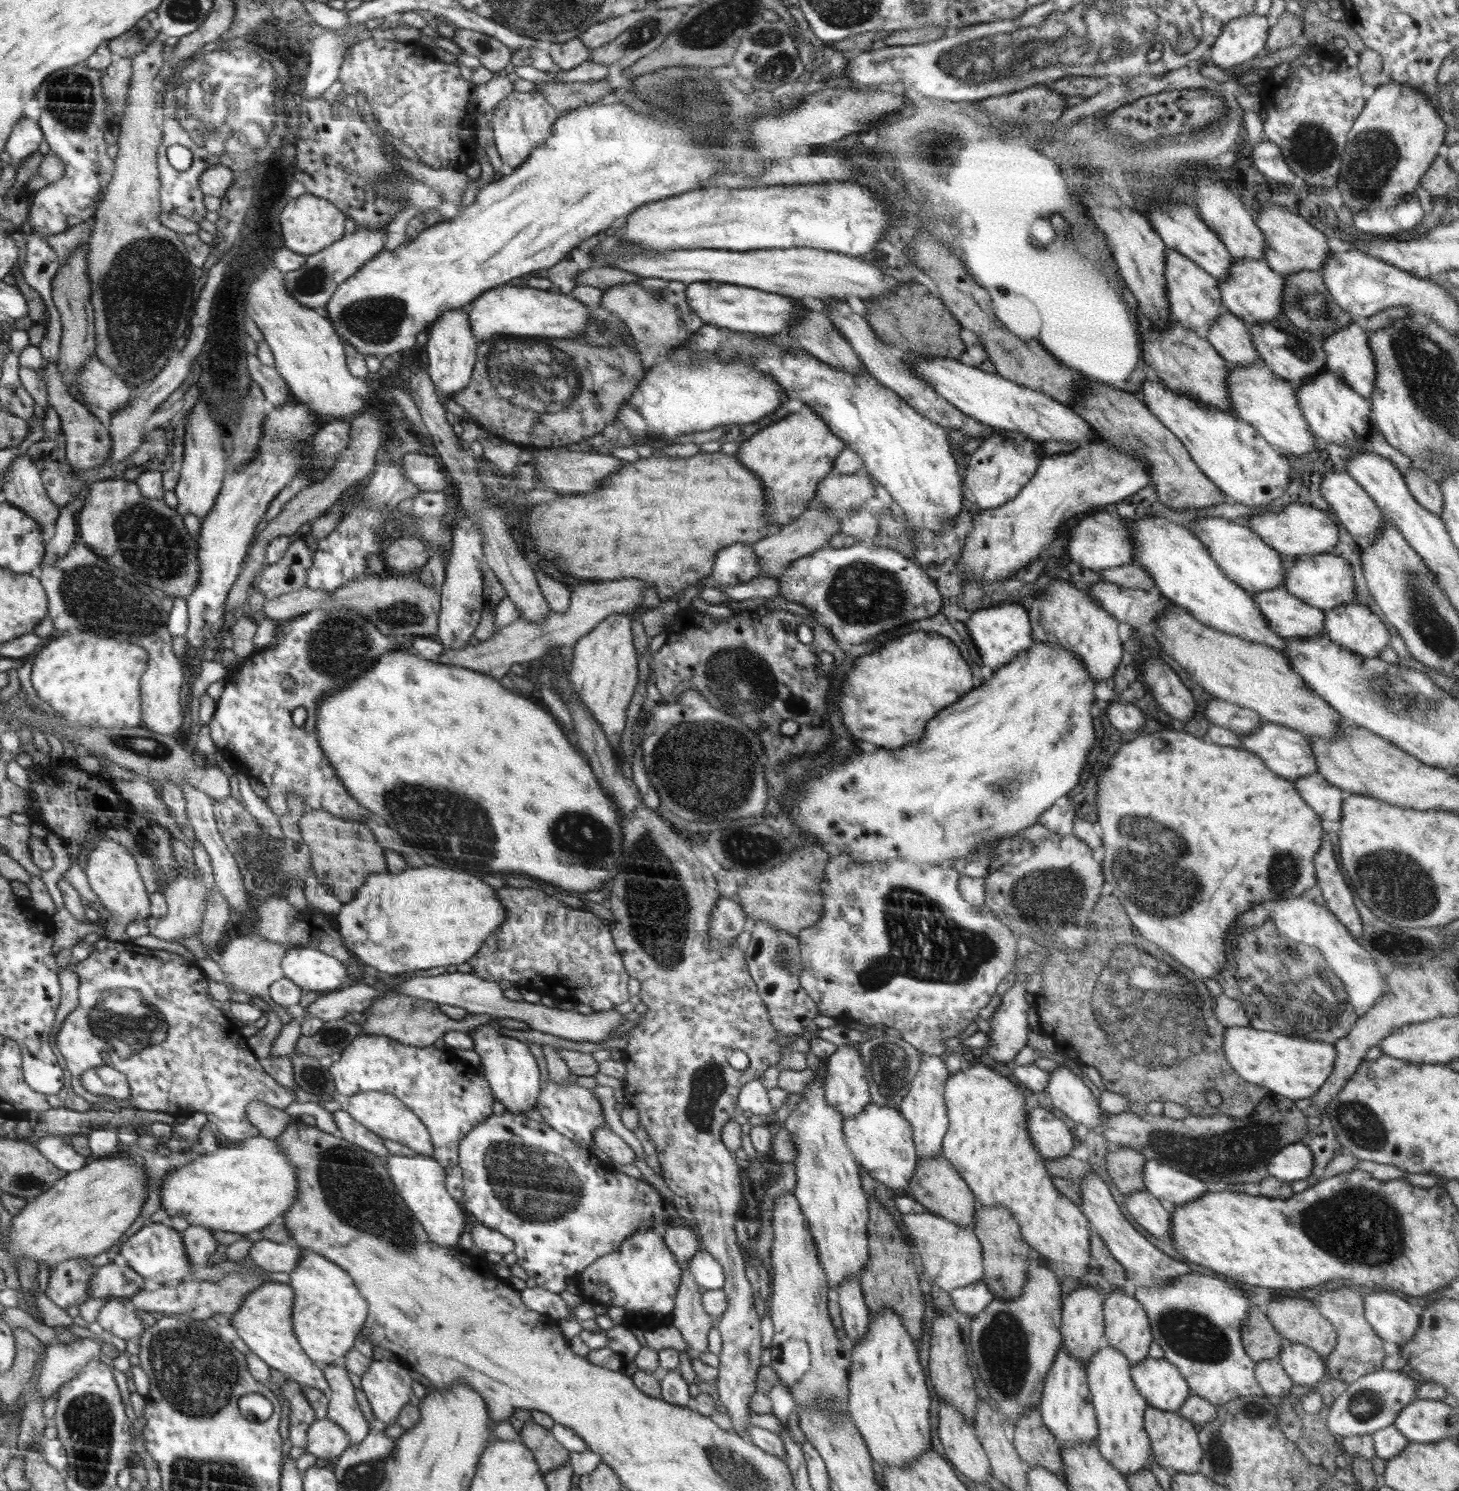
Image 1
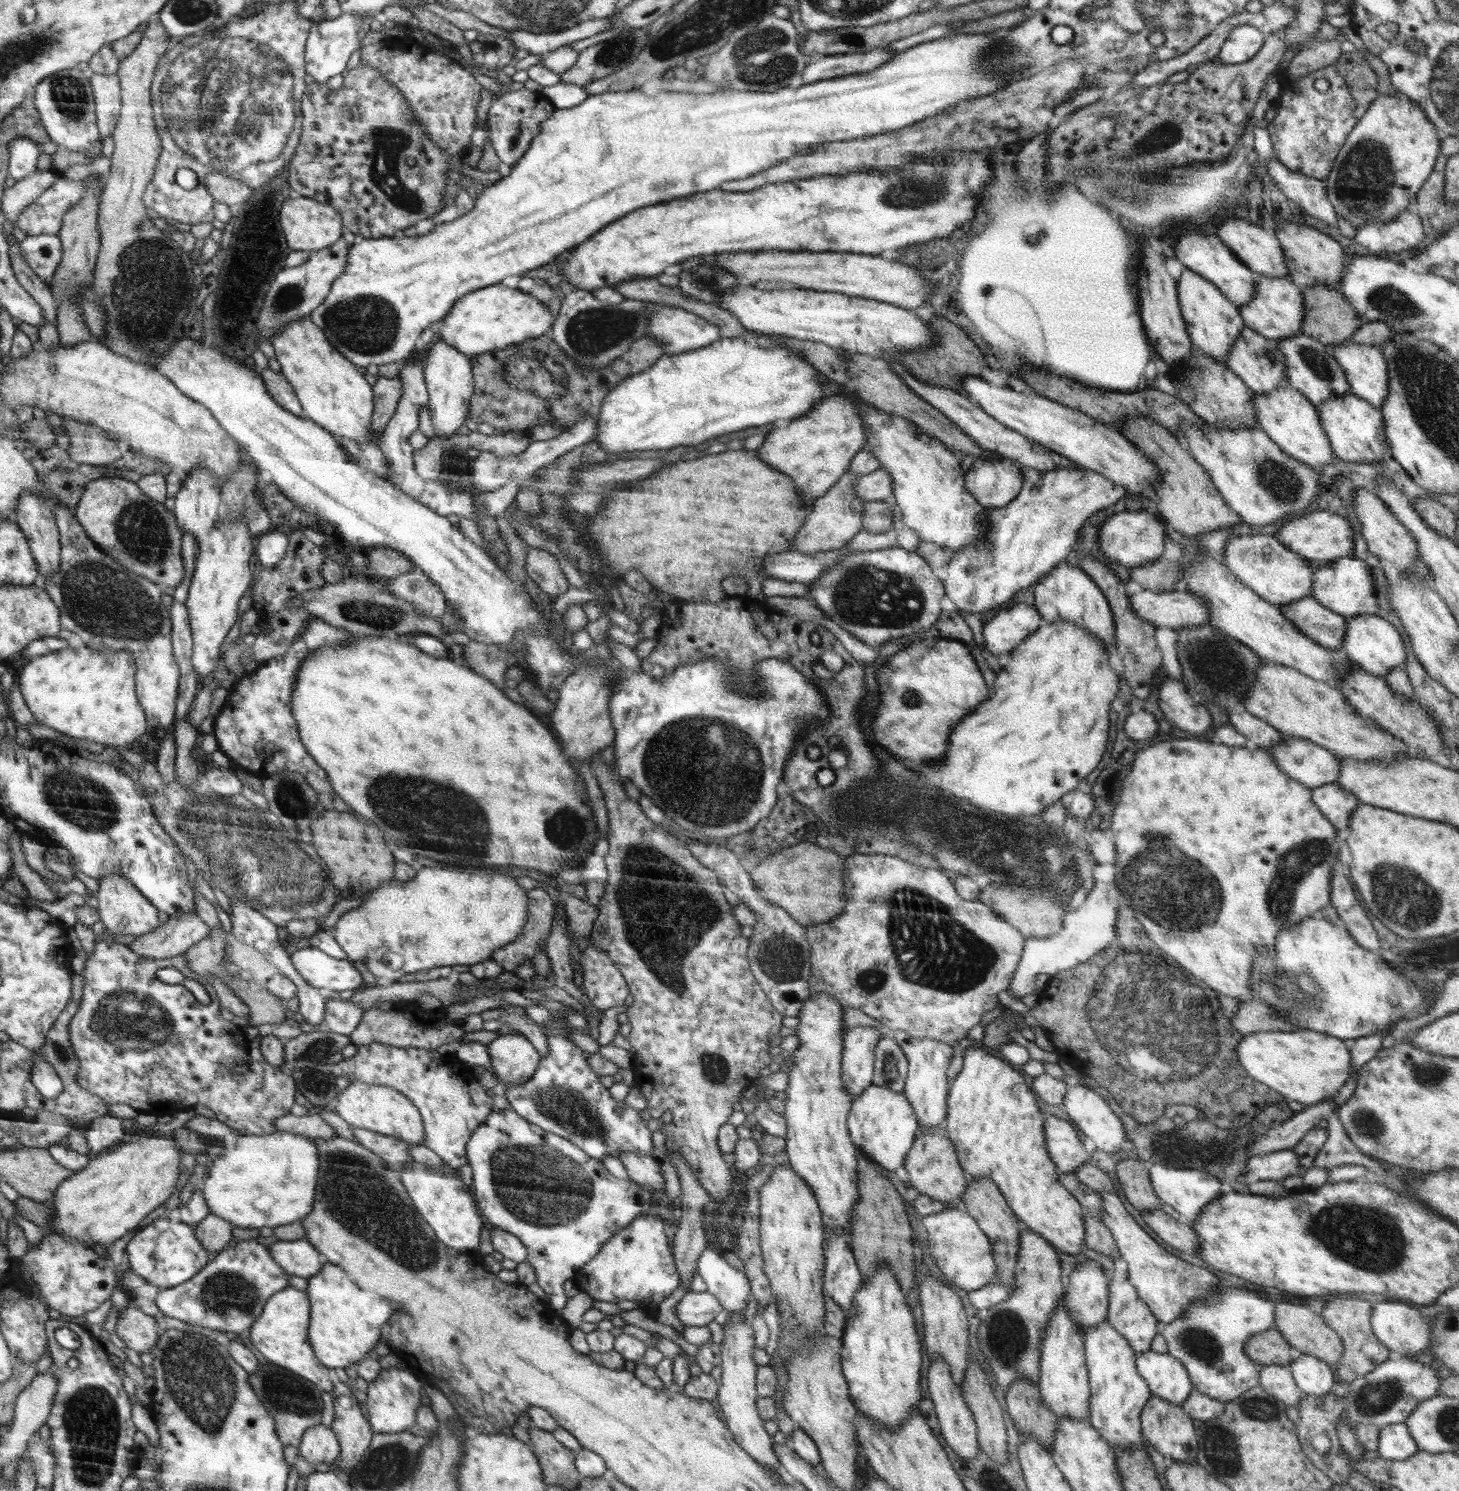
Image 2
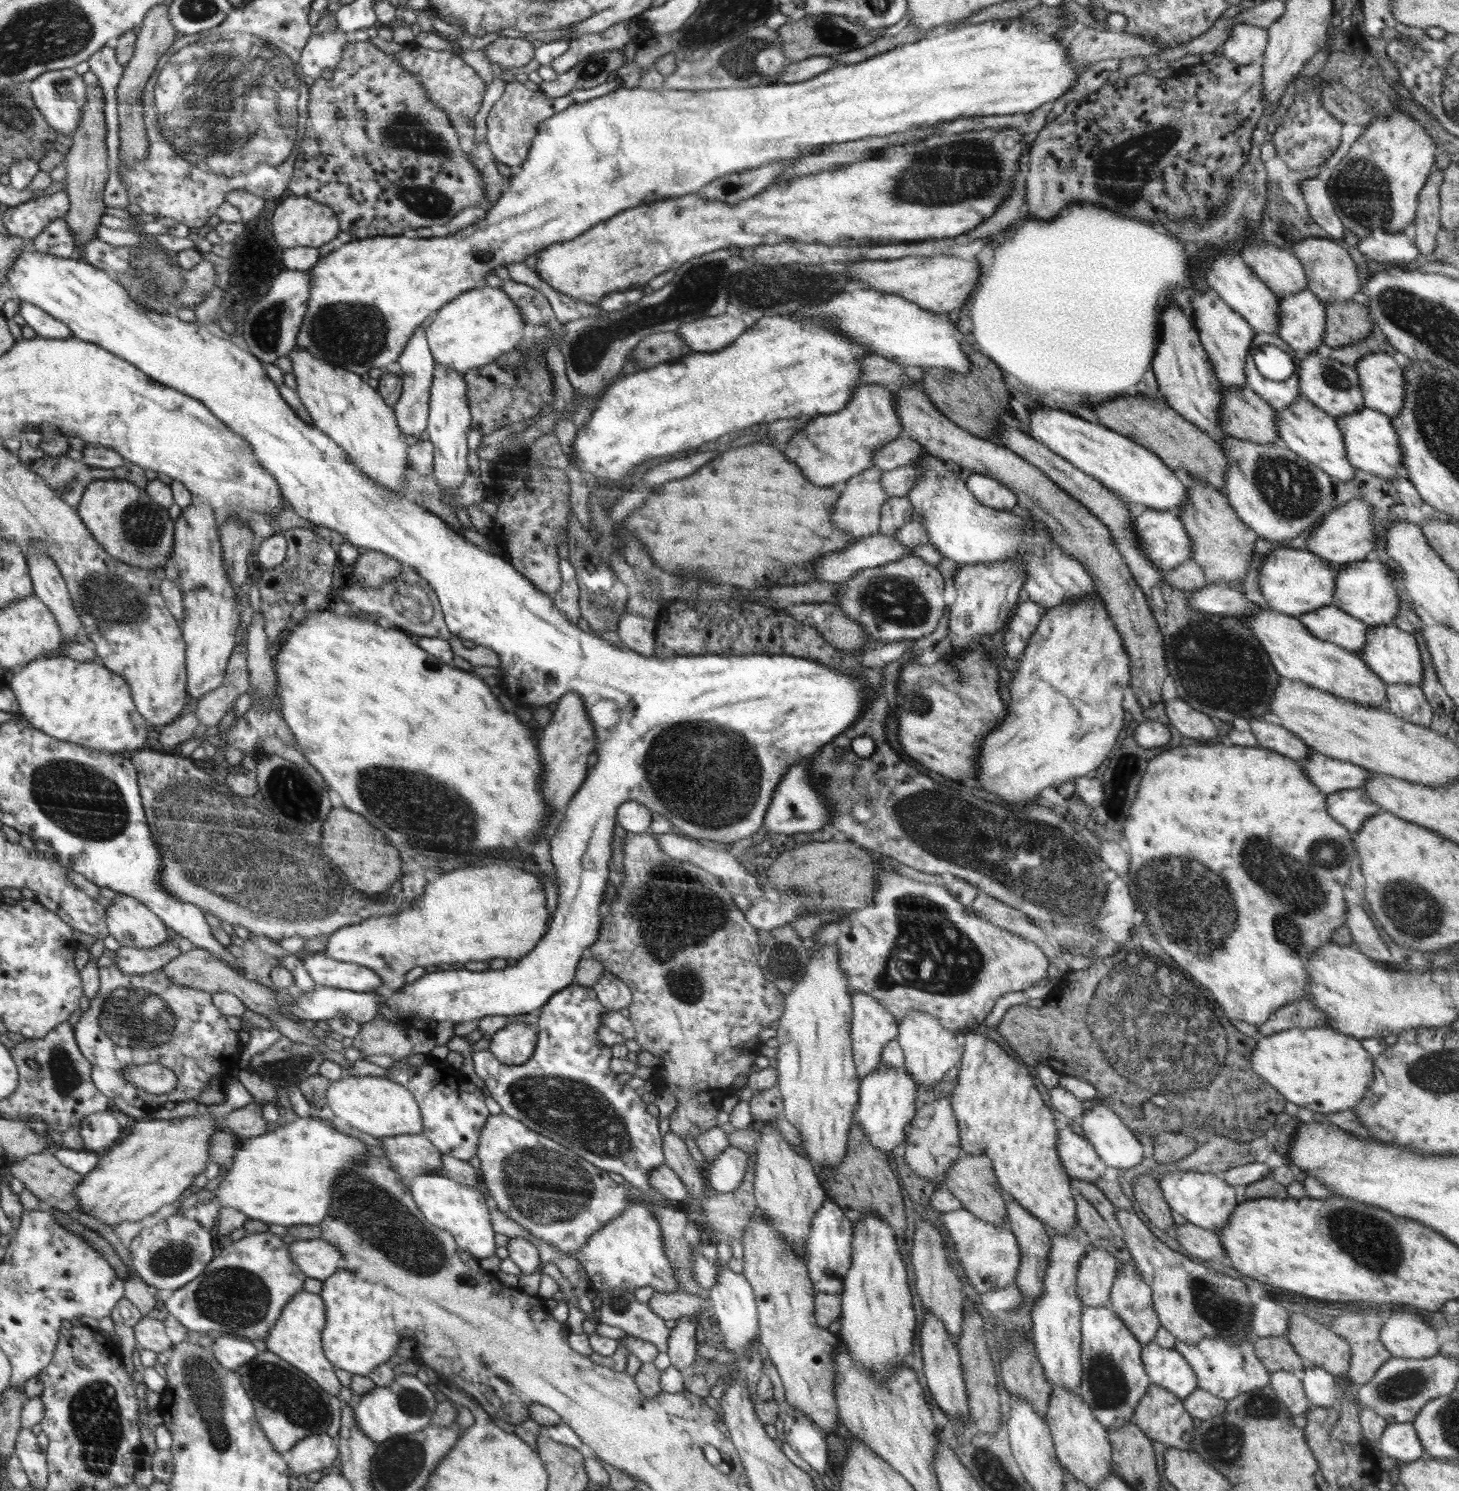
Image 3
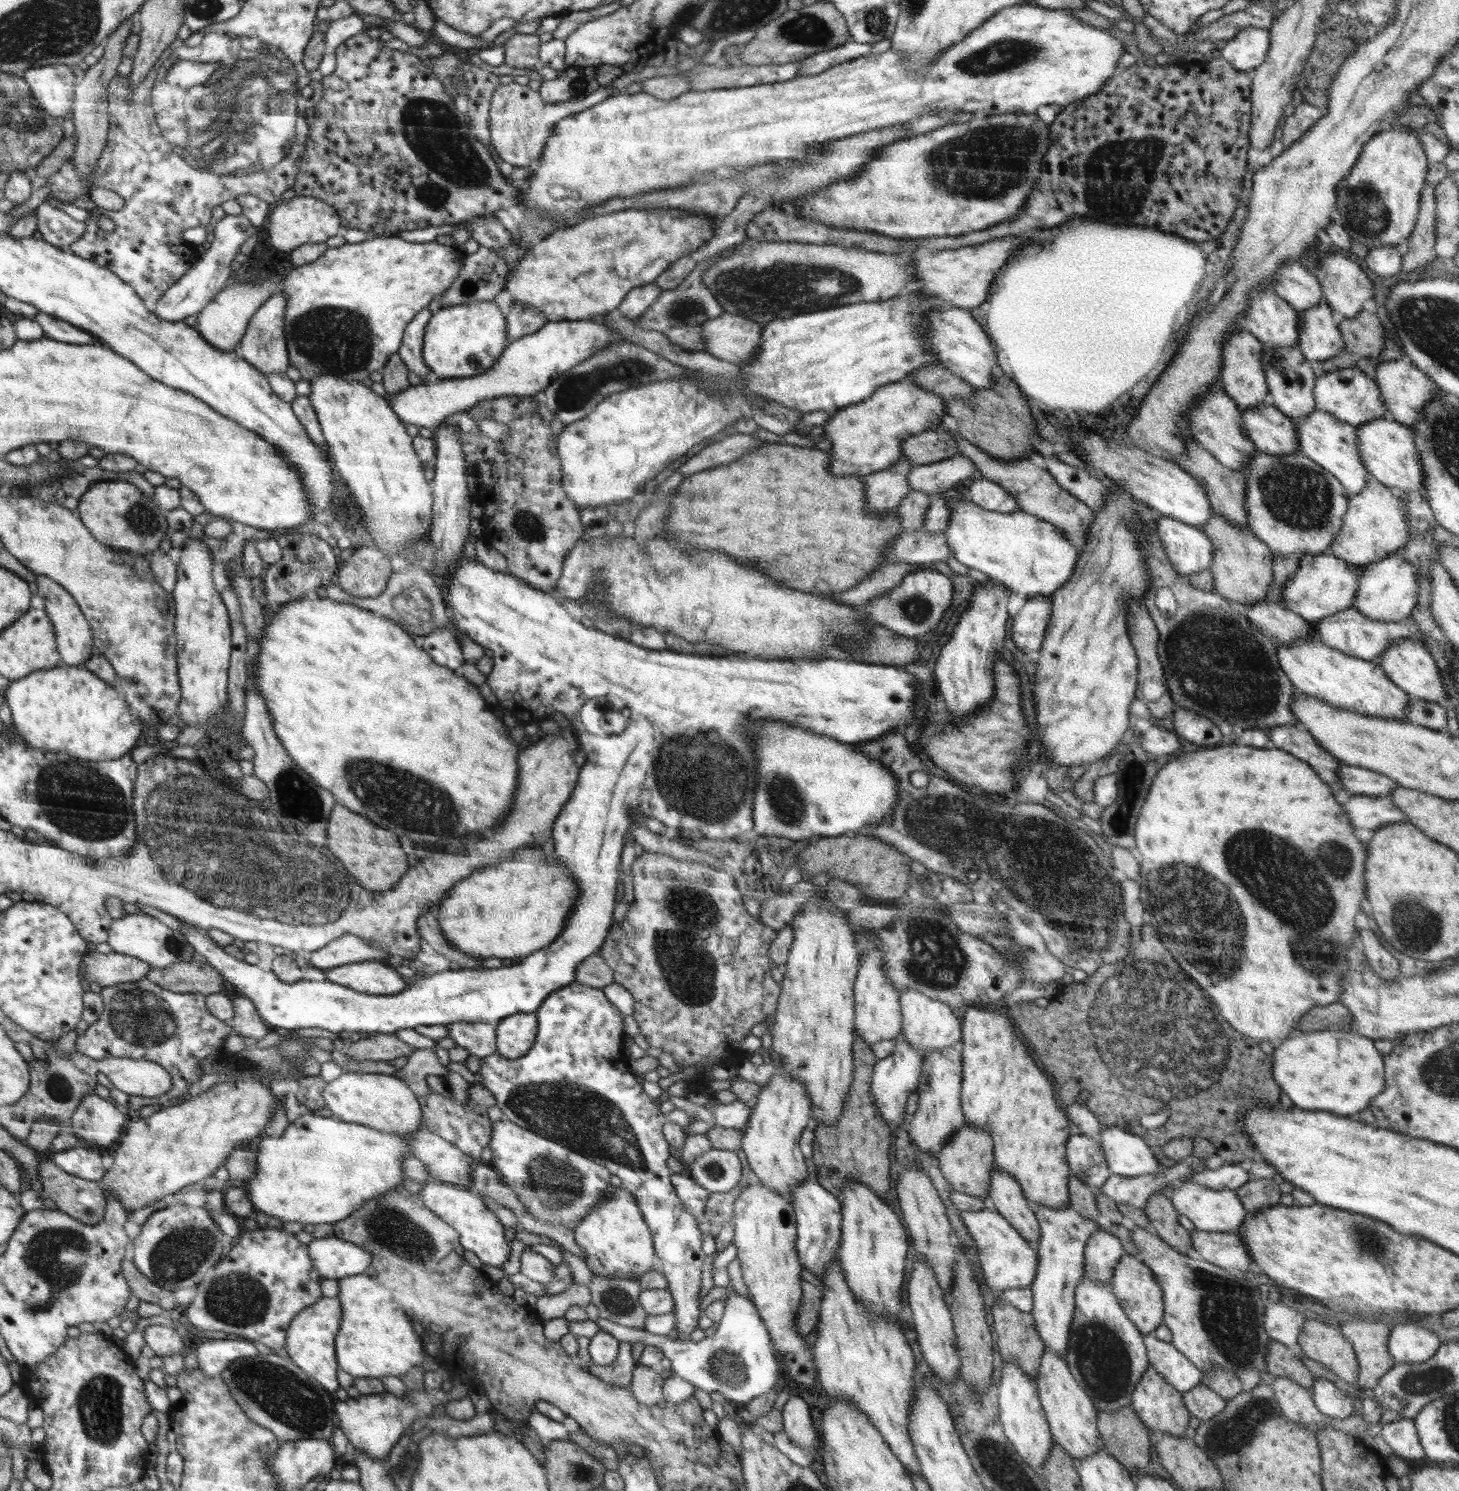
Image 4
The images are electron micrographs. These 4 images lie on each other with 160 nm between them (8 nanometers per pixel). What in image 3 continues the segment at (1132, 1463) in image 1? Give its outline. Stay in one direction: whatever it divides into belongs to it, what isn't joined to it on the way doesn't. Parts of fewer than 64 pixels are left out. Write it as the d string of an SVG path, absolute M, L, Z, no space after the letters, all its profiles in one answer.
M1109 1303L1103 1306L1082 1307L1082 1378L1076 1394L1085 1400L1094 1418L1107 1431L1133 1420L1134 1411L1150 1386L1151 1382L1141 1359L1142 1347Z

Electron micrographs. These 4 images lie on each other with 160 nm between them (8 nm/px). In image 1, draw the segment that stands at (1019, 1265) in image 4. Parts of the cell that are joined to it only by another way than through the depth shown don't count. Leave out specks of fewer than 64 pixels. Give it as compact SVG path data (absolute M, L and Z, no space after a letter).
M910 1213L902 1218L911 1243L918 1250L924 1272L946 1292L975 1283L984 1276L983 1248L972 1226L961 1226L932 1213Z

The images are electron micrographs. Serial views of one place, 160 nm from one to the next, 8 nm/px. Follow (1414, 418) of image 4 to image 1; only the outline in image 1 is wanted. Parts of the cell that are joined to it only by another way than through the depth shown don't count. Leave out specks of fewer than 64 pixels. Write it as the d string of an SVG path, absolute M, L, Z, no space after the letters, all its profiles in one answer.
M1353 316L1348 326L1322 340L1322 348L1326 353L1326 368L1332 373L1337 373L1348 386L1354 389L1354 392L1369 397L1374 390L1376 371L1374 357L1362 322Z

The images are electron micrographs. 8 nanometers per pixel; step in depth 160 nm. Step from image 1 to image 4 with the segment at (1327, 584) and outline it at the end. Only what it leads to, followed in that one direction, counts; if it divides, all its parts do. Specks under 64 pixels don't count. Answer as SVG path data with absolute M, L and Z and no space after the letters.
M1395 554L1375 563L1363 565L1352 606L1372 620L1398 622L1409 616L1417 605L1423 573L1408 560L1402 560Z

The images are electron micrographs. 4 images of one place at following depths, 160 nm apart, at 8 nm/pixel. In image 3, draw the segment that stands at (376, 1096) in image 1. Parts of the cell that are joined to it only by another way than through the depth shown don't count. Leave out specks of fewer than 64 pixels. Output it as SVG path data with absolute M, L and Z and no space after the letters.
M346 1076L338 1081L332 1081L326 1094L327 1107L332 1109L338 1121L350 1124L378 1140L424 1132L424 1117L421 1115L421 1107L416 1097L405 1085L385 1076Z

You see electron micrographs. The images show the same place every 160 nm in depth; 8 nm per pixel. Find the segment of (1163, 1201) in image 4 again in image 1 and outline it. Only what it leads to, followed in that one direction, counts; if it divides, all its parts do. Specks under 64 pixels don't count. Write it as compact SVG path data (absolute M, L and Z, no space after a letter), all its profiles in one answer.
M1119 1147L1116 1152L1108 1152L1104 1160L1110 1180L1120 1193L1126 1196L1146 1190L1142 1174L1147 1161L1140 1152Z

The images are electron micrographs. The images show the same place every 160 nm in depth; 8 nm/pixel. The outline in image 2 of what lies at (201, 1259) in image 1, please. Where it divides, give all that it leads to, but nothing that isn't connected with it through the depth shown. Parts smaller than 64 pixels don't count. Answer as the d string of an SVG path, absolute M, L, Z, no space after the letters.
M211 1213L193 1225L201 1244L204 1245L211 1254L217 1254L228 1248L228 1242L230 1242L233 1237L233 1227L234 1224L229 1220L224 1220Z

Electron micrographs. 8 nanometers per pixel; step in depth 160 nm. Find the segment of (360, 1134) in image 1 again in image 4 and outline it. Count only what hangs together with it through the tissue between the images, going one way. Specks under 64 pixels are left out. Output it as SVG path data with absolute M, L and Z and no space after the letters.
M426 1130L414 1134L410 1145L413 1146L414 1158L426 1165L431 1179L463 1188L470 1186L472 1166L480 1160L468 1157L454 1144Z

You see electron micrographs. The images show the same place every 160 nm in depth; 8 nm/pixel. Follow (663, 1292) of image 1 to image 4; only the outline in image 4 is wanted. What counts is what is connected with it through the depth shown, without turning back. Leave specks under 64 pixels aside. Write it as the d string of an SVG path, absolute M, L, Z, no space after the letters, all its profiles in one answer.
M616 1188L575 1228L576 1244L581 1248L583 1260L592 1275L634 1280L634 1277L642 1277L647 1272L660 1271L652 1246L653 1233L648 1232L647 1222L644 1222L636 1200L629 1191Z

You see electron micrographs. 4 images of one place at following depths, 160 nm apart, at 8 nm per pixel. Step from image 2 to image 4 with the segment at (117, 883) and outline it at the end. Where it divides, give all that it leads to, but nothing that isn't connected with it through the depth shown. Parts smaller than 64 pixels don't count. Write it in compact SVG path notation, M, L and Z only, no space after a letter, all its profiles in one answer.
M126 913L120 918L113 920L107 942L114 952L130 955L150 964L151 968L172 966L174 963L195 961L196 950L185 939L182 933L175 933L168 925L151 915Z

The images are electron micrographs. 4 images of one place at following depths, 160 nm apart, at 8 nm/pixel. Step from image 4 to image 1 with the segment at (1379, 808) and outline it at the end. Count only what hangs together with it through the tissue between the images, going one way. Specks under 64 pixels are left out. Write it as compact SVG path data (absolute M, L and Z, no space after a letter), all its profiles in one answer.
M1312 773L1292 782L1298 789L1302 800L1314 812L1338 824L1342 816L1342 803L1347 796L1350 796L1350 792L1330 785L1320 773Z

